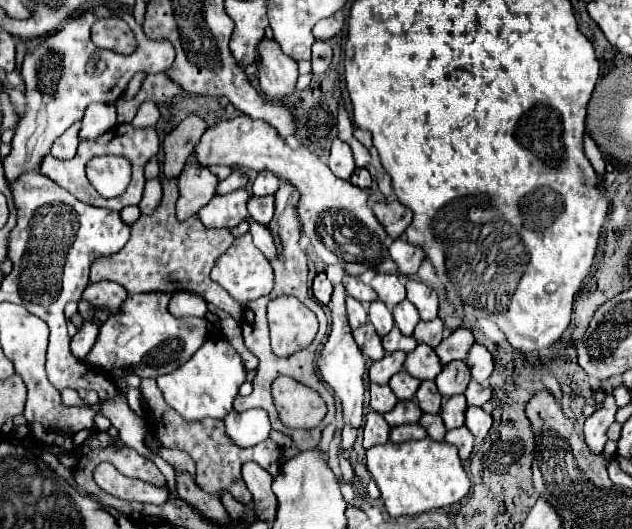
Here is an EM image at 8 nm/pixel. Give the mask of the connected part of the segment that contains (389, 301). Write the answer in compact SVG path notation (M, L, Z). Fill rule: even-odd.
M378 273L372 283L374 291L378 293L378 299L384 301L386 305L390 305L390 309L394 305L398 305L400 301L406 299L406 287L404 281L398 275L386 275L386 273Z

